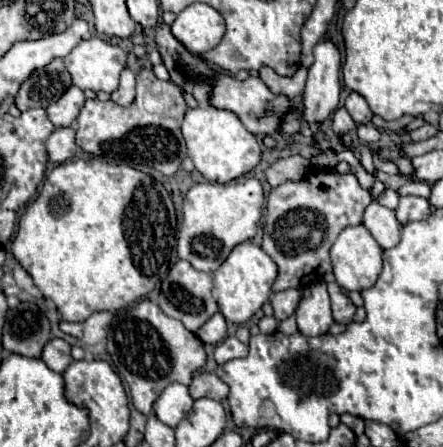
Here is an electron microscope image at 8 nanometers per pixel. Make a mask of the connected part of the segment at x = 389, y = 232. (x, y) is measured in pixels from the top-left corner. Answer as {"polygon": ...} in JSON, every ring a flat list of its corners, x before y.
{"polygon":[[373,172,375,184,371,188,371,196,373,202,365,208,363,214,363,224,369,228,369,232,373,234,373,238,379,242,381,248,393,248,395,244,399,244,401,238,401,224,395,220,395,212,389,208,383,208,381,204,377,204,377,196,385,190,383,182,377,178,377,172]]}

